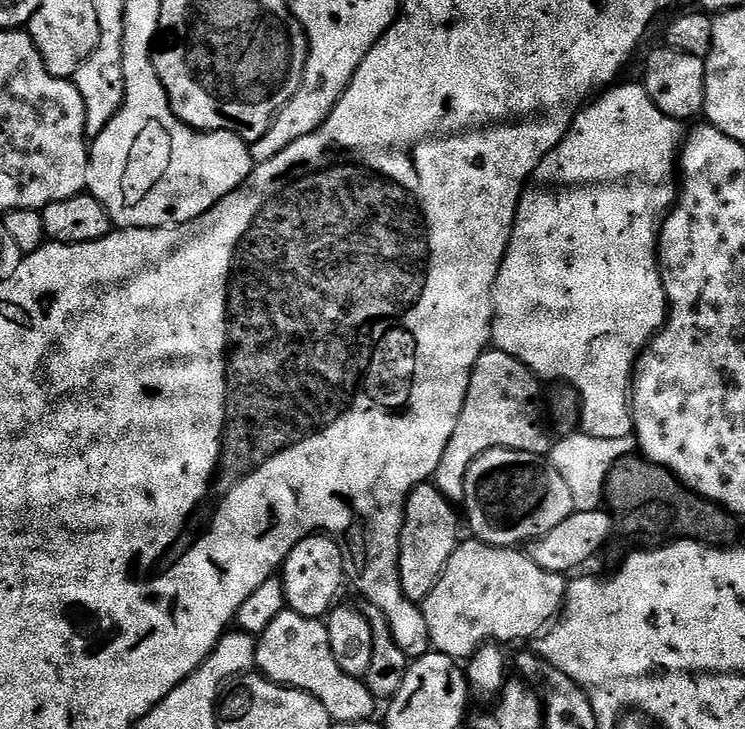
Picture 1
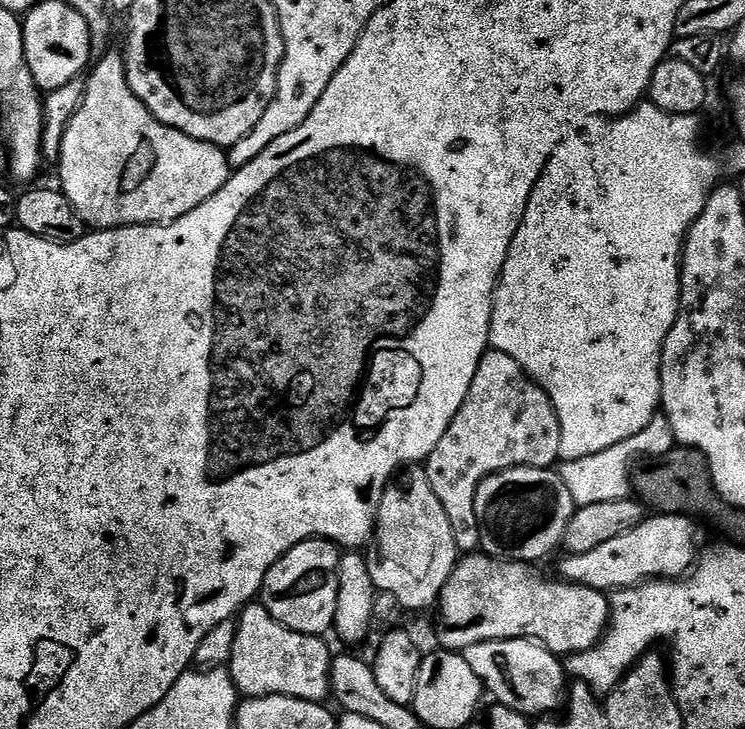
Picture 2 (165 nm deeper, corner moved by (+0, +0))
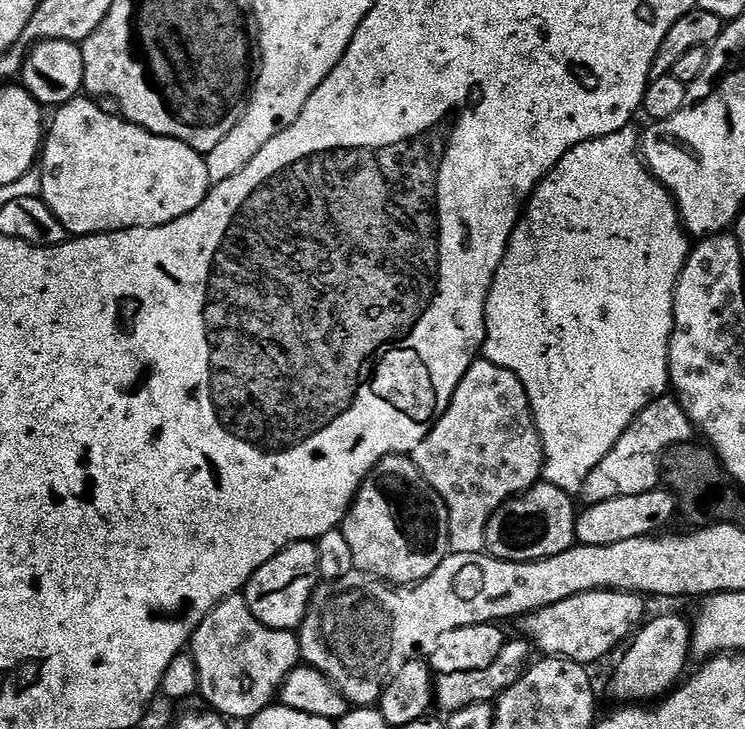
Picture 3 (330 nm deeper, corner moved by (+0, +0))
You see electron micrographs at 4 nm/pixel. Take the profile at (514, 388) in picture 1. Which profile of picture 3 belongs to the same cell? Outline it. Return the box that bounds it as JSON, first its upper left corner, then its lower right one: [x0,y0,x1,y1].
[410,358,544,554]

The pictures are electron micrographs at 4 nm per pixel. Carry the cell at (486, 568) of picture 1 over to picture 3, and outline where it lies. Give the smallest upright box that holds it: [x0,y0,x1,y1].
[522,592,645,666]

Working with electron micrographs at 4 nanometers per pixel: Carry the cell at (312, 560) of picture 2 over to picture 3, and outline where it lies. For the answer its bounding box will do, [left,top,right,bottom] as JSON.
[242,540,320,631]

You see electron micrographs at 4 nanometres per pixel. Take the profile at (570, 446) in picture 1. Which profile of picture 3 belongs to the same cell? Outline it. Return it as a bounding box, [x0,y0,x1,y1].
[578,394,694,505]

